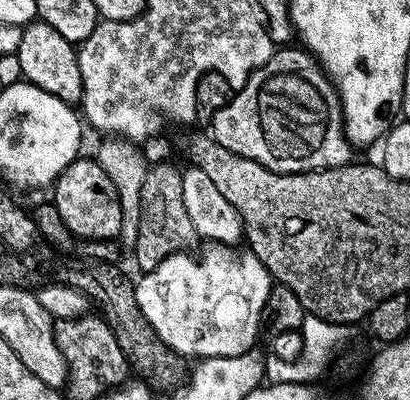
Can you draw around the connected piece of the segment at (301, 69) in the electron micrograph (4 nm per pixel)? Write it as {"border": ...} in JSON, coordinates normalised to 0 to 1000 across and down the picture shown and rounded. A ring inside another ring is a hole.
{"border":[[[680,120],[637,170],[607,190],[585,225],[566,233],[561,250],[510,298],[510,333],[529,360],[559,370],[678,435],[741,435],[756,425],[810,425],[844,415],[861,395],[861,368],[846,353],[837,313],[837,273],[827,235],[788,168],[749,133],[746,123]]]}

